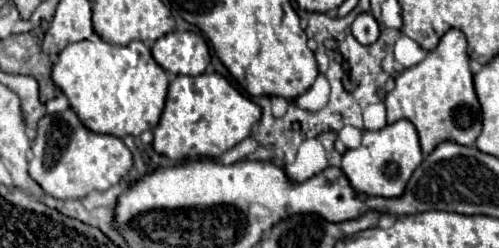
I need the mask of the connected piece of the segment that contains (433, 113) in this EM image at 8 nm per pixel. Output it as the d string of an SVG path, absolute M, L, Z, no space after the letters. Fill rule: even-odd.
M448 30L440 38L440 44L428 52L420 64L398 74L396 86L386 94L384 104L388 110L388 124L406 118L416 126L424 156L444 140L472 146L482 132L482 114L474 92L472 70L468 64L466 36L460 30Z

